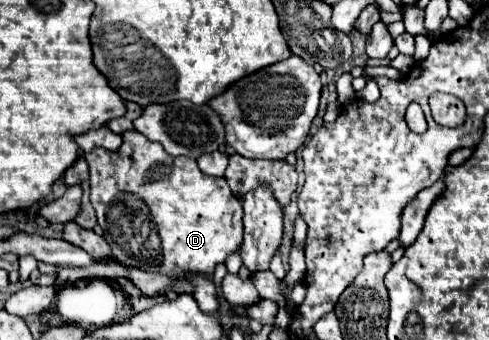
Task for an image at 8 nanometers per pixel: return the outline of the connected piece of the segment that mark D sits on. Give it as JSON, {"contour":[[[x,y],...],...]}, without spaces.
{"contour":[[[135,129],[123,133],[123,145],[117,151],[97,147],[83,157],[89,163],[91,205],[97,211],[97,223],[103,229],[103,237],[115,247],[113,255],[121,257],[121,263],[169,275],[181,275],[185,271],[213,273],[217,263],[223,263],[229,253],[239,249],[243,241],[241,199],[233,195],[223,177],[217,179],[201,173],[195,159],[169,155],[165,153],[163,145],[149,141]]]}

